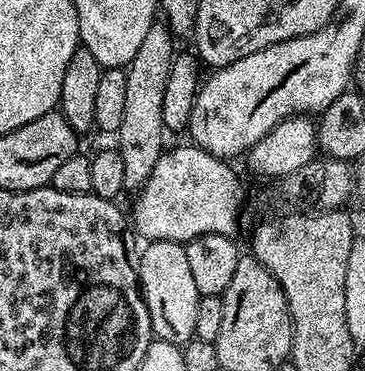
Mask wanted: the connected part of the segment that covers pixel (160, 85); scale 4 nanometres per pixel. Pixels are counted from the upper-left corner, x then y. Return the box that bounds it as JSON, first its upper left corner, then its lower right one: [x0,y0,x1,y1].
[115,22,175,193]

